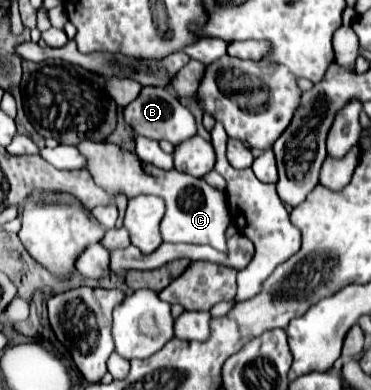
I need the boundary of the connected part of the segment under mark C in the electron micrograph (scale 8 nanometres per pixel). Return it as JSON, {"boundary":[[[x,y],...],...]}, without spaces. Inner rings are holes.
{"boundary":[[[90,139],[80,141],[78,151],[86,159],[86,169],[94,177],[94,183],[100,185],[110,197],[118,193],[148,193],[158,195],[166,203],[166,213],[160,223],[162,241],[168,243],[196,243],[196,245],[210,245],[218,251],[226,251],[226,227],[230,225],[230,213],[226,205],[226,195],[214,187],[210,187],[204,179],[184,175],[176,169],[164,171],[154,167],[152,163],[140,161],[140,157],[120,145],[112,143],[96,143]],[[120,161],[120,163],[116,163]],[[106,177],[106,179],[98,179]]]}

